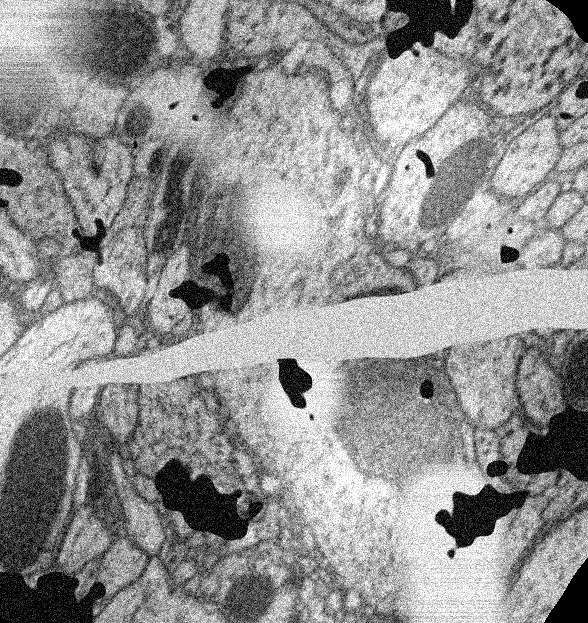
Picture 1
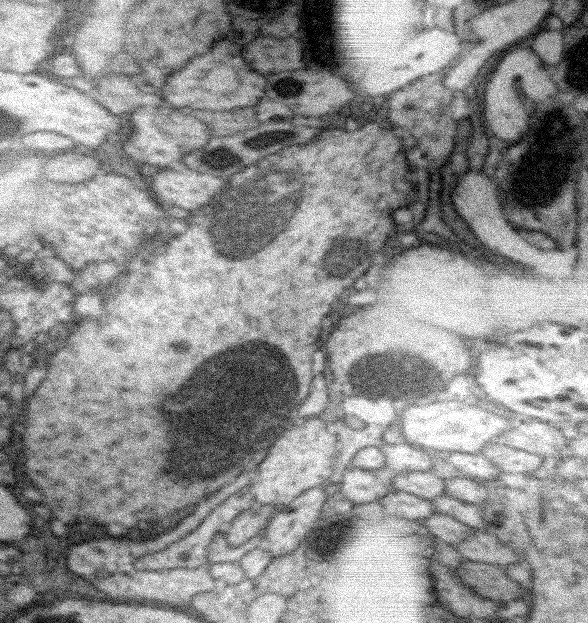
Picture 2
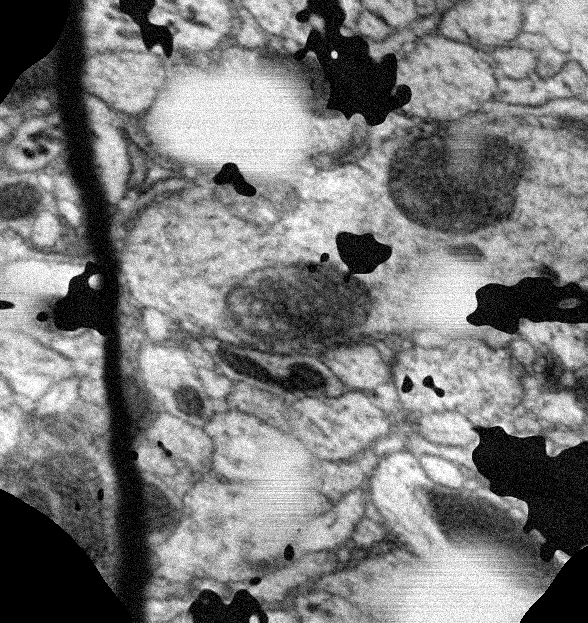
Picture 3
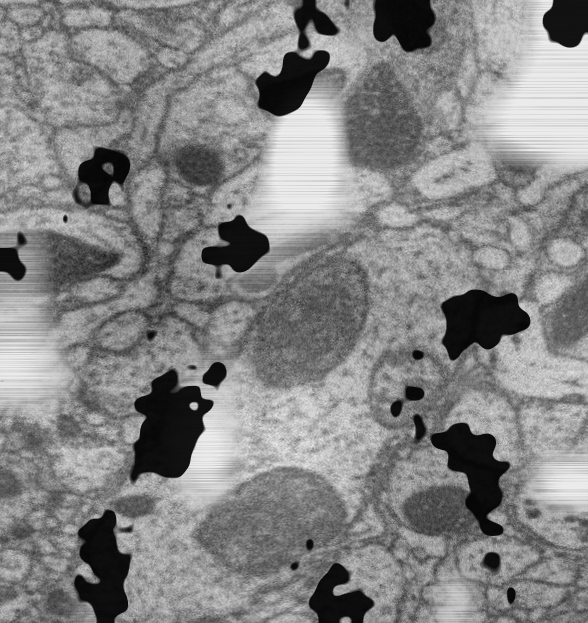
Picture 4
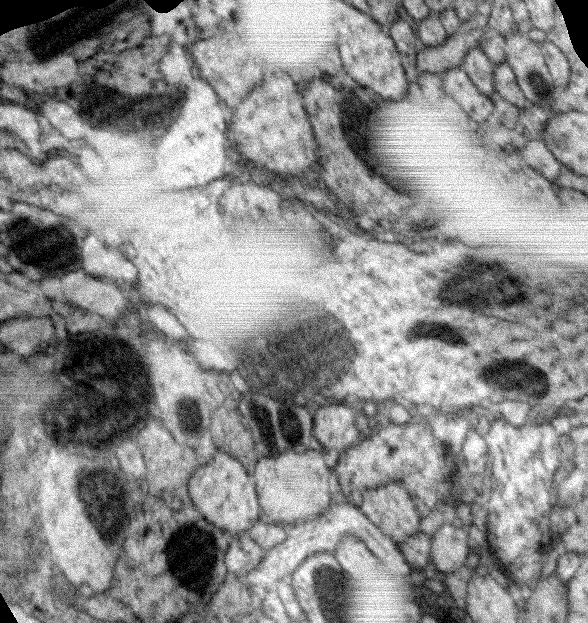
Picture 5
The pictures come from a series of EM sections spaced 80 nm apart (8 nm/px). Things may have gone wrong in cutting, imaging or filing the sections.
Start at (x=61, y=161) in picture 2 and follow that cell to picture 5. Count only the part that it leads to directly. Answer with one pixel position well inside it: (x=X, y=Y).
(x=391, y=505)

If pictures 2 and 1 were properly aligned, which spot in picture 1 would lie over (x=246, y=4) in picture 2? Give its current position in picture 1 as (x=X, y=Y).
(x=28, y=116)

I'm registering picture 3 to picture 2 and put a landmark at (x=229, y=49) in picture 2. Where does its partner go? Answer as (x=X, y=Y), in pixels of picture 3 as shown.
(x=212, y=471)

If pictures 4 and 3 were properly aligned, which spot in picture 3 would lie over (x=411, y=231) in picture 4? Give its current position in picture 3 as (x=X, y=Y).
(x=151, y=309)

